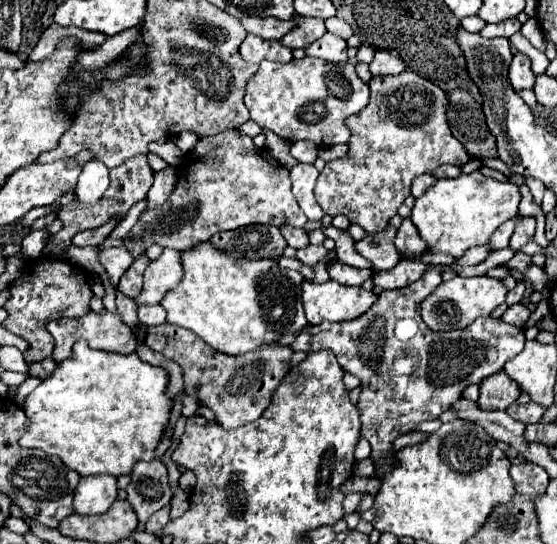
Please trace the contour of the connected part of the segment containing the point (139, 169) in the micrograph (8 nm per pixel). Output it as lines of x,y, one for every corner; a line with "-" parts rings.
138,154
138,156
132,156
128,160
124,160
120,166
112,168
110,170
110,186
108,190
104,192
104,196
96,202
96,204
82,204
80,200
72,200
70,204
62,206
60,212
58,212
58,220
62,222
62,230
54,236
50,236
50,242
46,246
46,252
48,254
62,254
68,246
70,246
70,240
76,232
82,232
82,230
90,230
90,228
98,228
102,224
106,224
108,220
122,220
128,210
146,198
150,186
154,182
154,170
150,168
148,164
148,156
146,154

